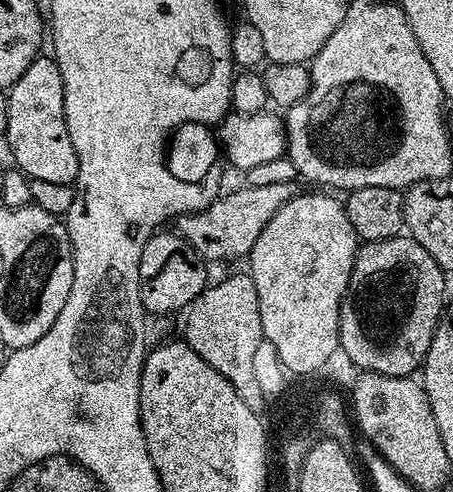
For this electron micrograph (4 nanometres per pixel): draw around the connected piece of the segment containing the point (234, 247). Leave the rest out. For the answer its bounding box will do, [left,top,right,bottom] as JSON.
[175,182,299,263]

